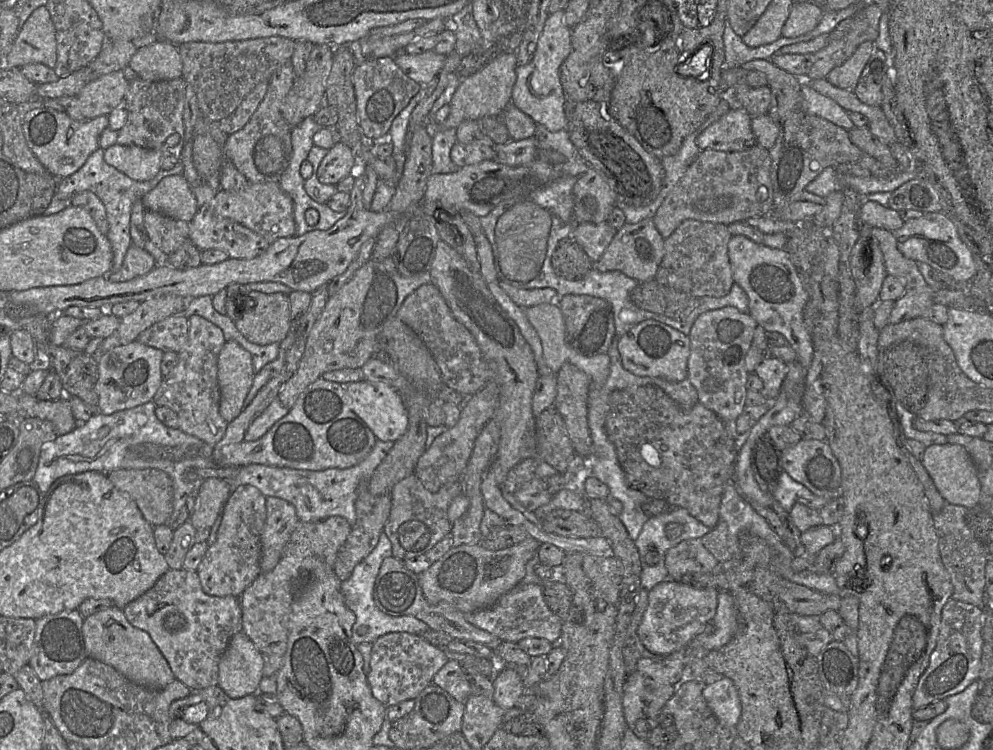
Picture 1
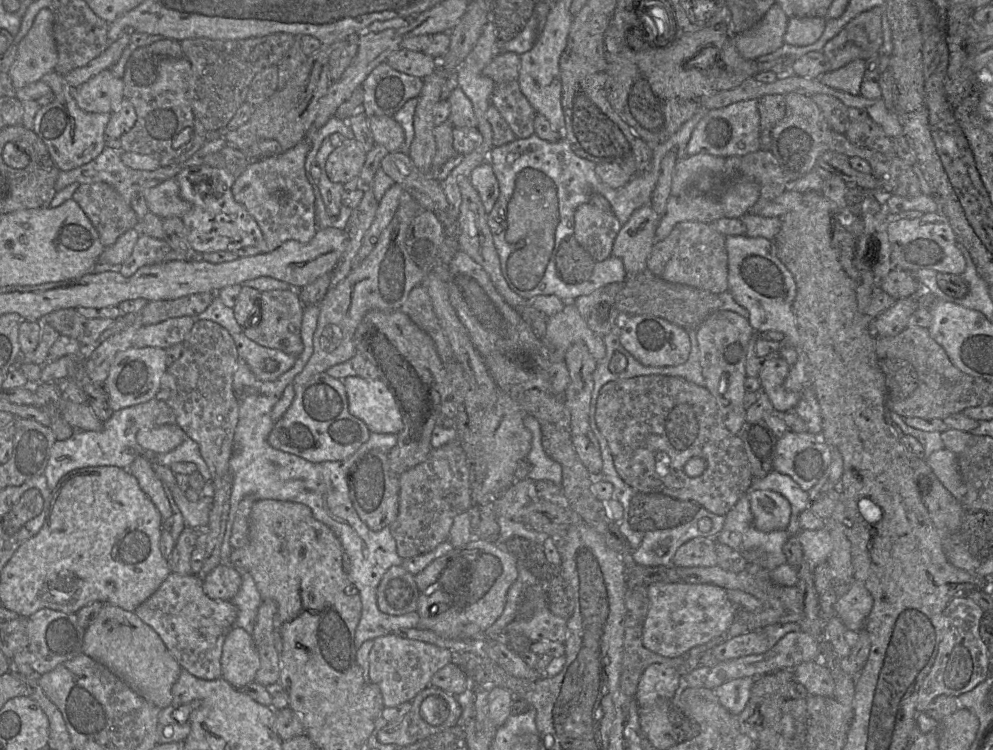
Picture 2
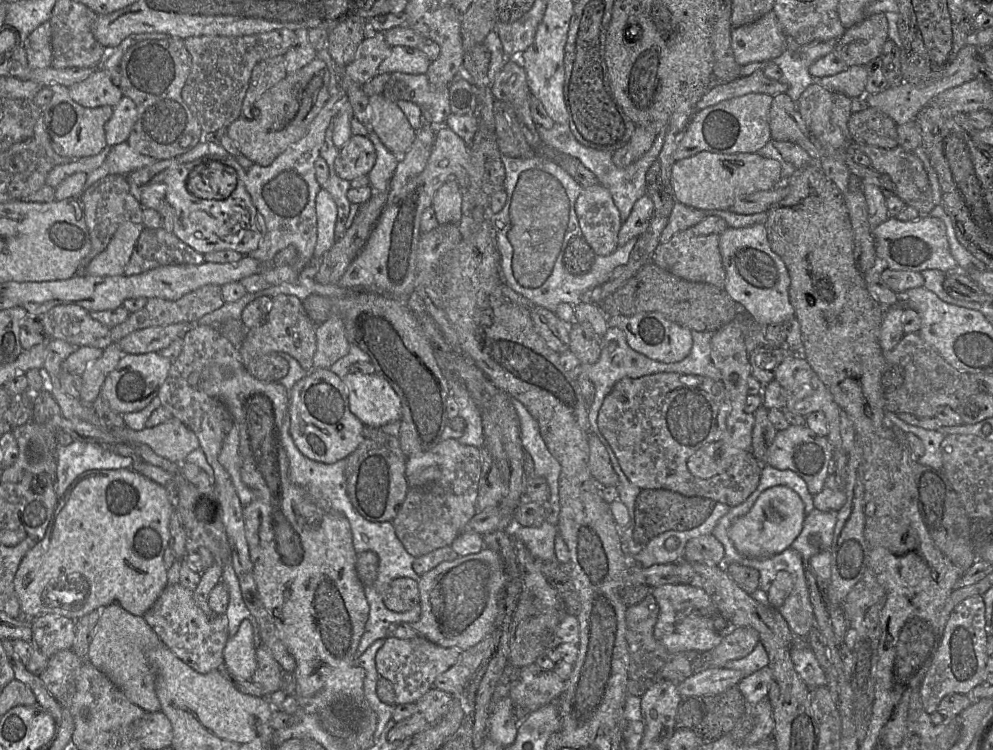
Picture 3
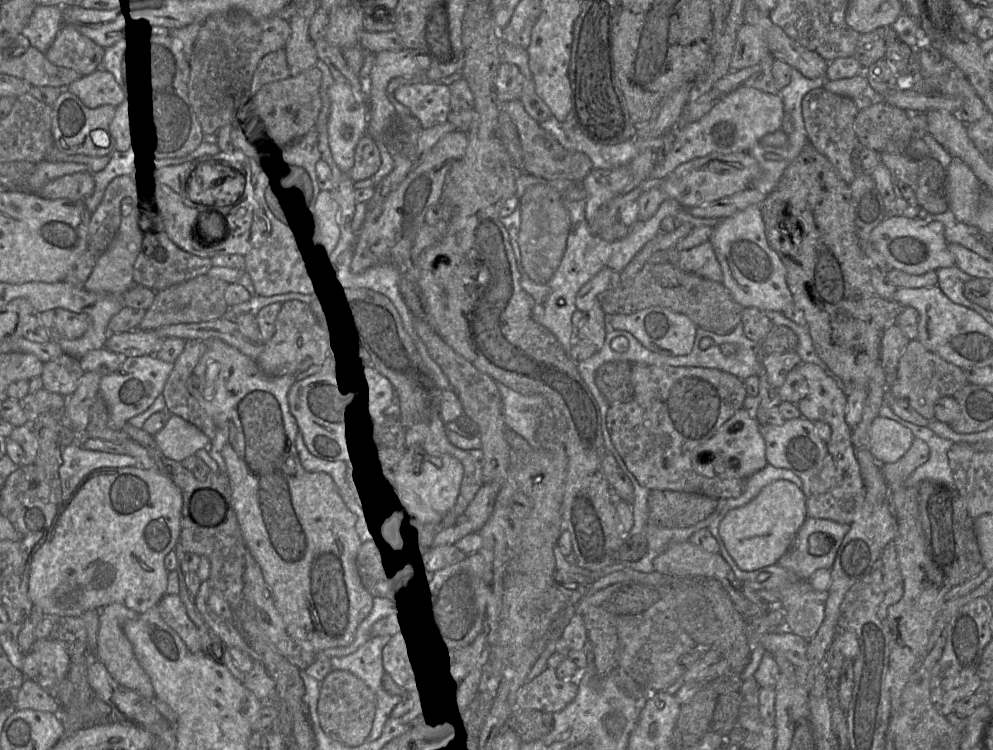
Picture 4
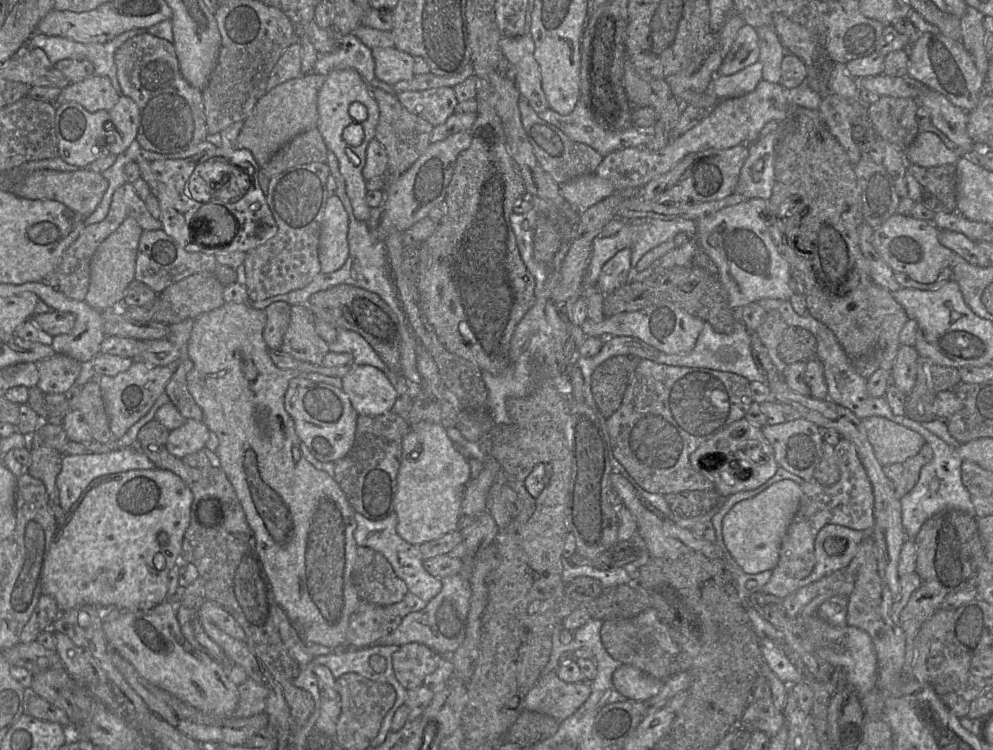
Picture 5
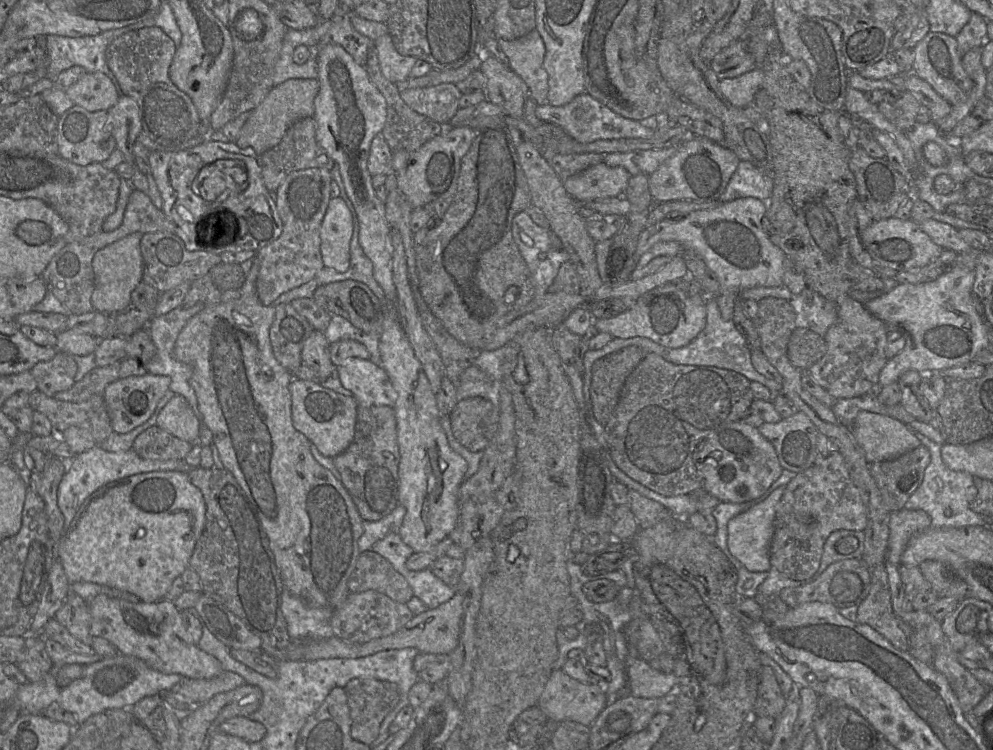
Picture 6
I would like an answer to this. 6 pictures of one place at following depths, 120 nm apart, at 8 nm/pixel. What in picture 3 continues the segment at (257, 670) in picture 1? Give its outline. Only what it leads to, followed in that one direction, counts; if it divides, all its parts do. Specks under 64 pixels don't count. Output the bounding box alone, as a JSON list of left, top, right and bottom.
[223,620,257,680]

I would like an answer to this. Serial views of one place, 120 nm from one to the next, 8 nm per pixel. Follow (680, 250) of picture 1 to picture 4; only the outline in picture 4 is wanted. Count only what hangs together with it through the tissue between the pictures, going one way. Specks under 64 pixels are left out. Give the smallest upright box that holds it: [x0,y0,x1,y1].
[669,240,723,282]

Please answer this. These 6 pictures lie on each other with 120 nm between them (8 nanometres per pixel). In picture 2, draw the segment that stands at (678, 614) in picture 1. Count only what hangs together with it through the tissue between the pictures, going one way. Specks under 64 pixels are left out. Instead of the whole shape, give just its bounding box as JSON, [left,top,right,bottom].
[642,582,736,658]

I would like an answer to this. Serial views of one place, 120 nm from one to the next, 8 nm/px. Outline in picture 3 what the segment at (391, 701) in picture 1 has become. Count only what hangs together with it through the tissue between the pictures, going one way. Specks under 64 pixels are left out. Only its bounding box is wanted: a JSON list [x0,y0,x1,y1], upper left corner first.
[375,637,460,705]

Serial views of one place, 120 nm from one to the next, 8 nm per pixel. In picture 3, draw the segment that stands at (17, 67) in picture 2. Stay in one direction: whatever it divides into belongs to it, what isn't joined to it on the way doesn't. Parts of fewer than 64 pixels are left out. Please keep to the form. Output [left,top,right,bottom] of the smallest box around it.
[24,21,52,68]

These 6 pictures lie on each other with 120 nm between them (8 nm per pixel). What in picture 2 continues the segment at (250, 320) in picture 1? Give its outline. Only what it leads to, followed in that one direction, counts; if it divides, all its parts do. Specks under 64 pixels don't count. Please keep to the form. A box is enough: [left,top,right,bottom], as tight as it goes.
[243,290,304,356]

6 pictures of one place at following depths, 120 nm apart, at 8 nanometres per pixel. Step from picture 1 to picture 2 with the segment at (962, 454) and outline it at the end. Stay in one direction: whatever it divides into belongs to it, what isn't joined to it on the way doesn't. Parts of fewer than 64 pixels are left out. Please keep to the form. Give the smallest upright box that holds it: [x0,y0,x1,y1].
[926,448,965,502]

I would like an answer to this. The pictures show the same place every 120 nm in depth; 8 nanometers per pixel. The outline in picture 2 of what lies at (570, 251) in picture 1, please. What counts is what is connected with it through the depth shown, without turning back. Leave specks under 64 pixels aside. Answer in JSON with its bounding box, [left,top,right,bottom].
[555,236,595,284]

